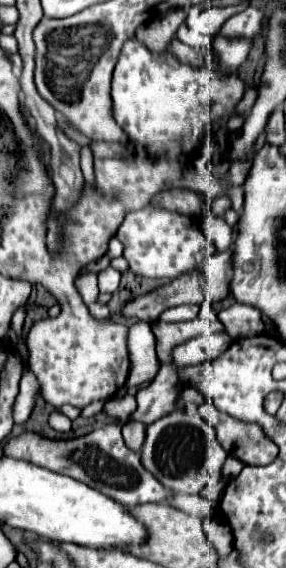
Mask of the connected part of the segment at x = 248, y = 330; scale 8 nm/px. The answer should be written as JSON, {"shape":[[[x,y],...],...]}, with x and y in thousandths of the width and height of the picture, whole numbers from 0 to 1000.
{"shape":[[[822,533],[780,548],[766,548],[766,562],[787,572],[808,597],[892,593],[927,583],[927,565],[906,544]]]}

